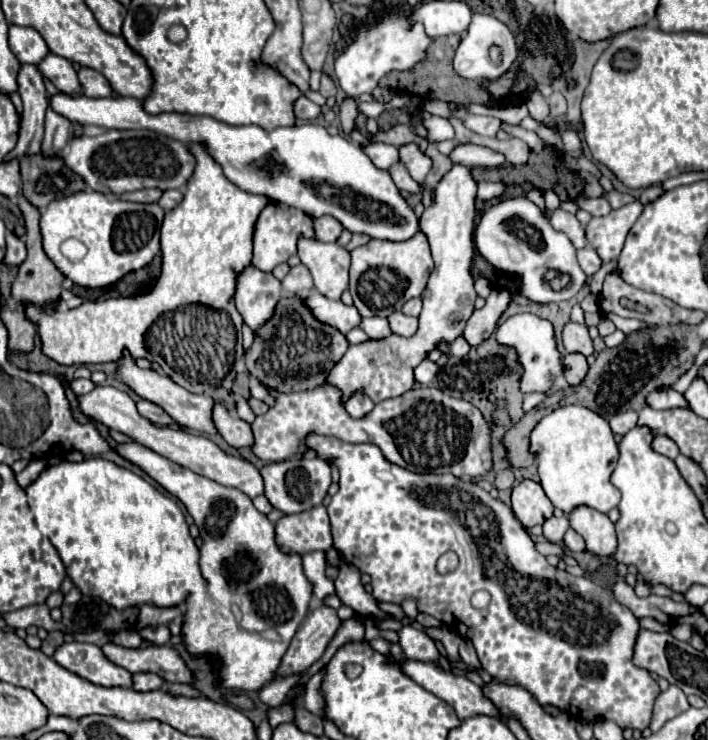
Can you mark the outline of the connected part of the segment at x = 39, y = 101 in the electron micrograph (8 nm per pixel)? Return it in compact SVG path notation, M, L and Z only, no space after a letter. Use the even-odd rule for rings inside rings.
M21 64L21 72L17 74L17 86L23 100L23 118L19 130L17 146L5 156L3 162L13 158L33 156L41 150L43 140L43 120L47 112L47 92L43 86L41 72L33 64Z

